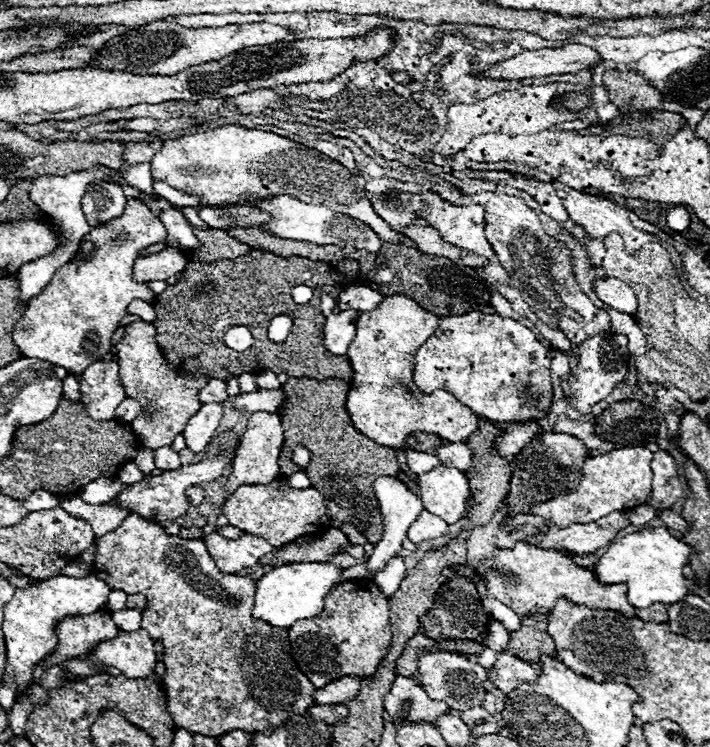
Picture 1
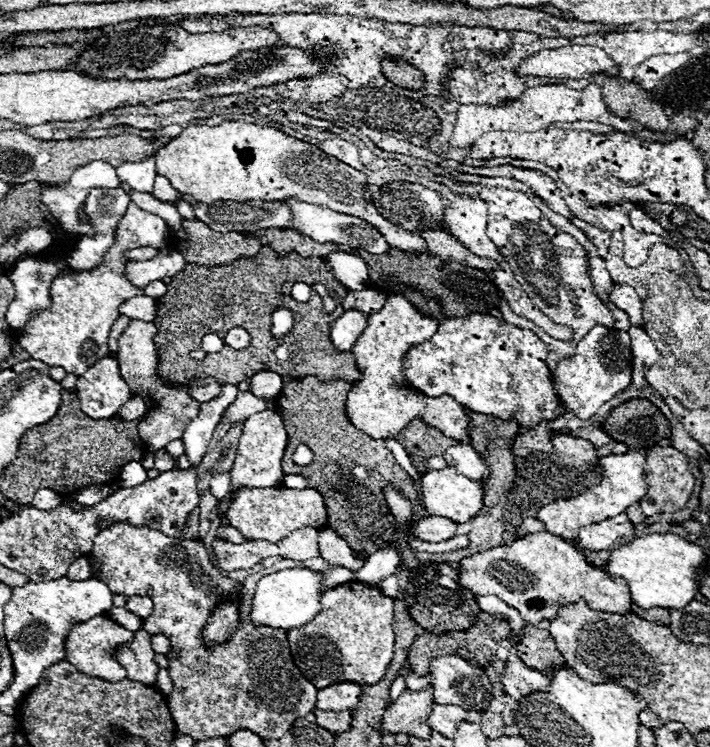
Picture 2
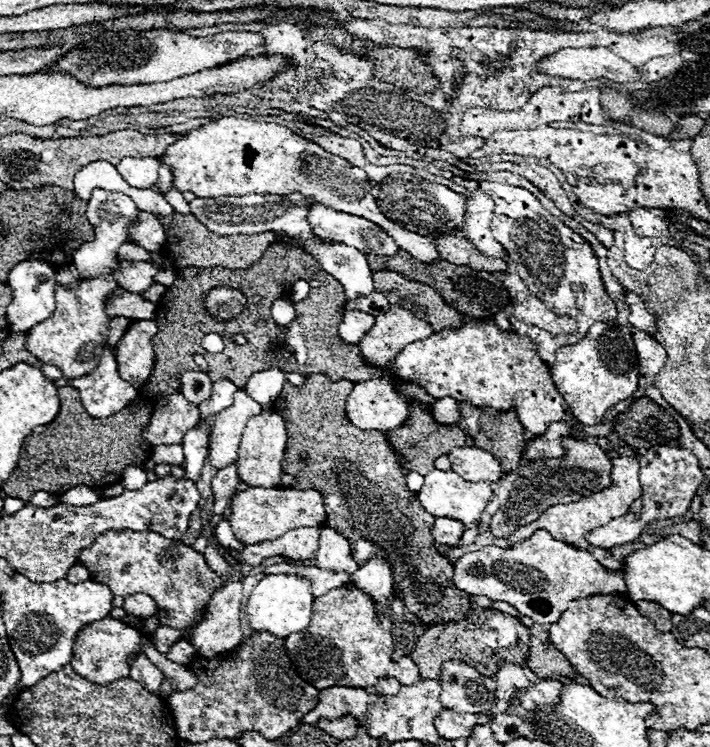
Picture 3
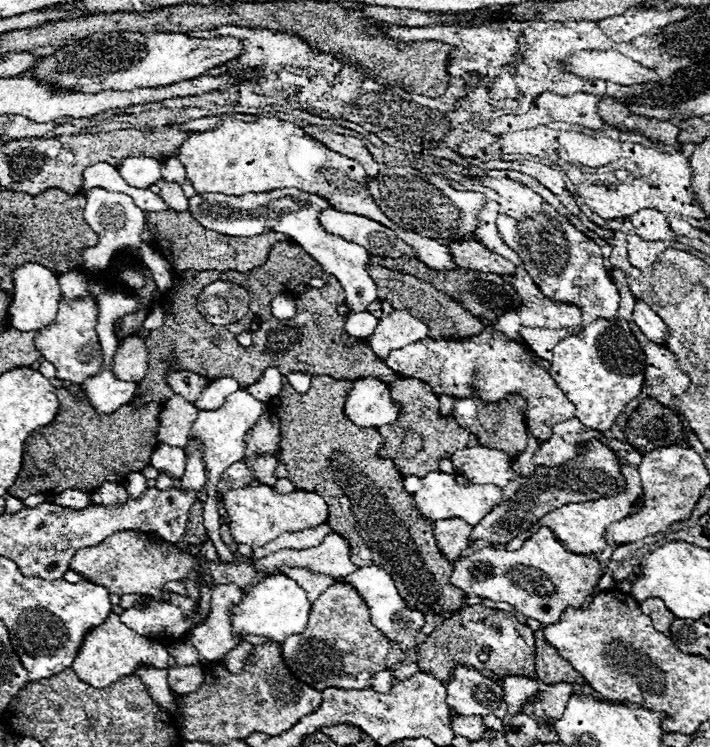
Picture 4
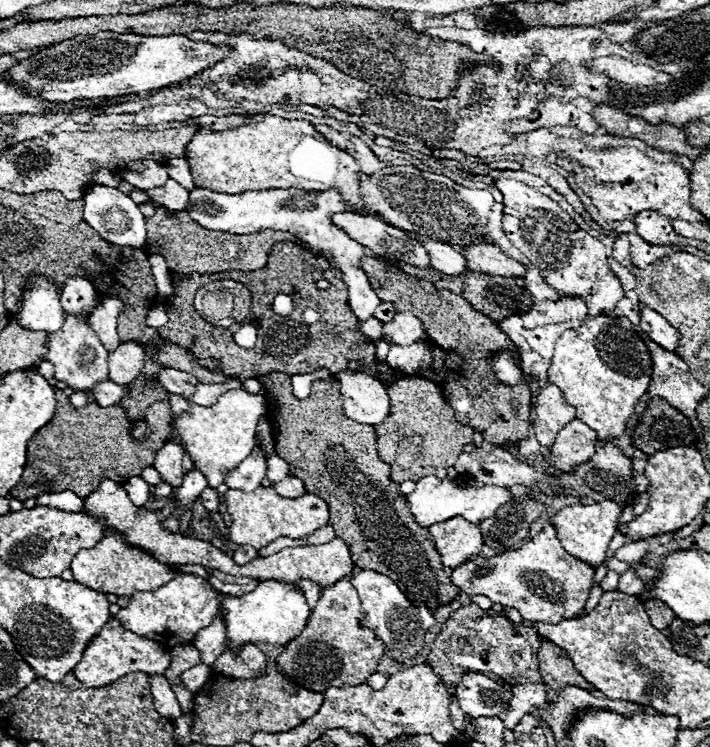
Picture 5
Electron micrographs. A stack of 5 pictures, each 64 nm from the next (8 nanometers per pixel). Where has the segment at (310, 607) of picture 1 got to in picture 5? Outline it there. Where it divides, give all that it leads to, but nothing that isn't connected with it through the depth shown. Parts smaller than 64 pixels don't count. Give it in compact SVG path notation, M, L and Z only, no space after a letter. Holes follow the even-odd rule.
M264 580L252 592L240 596L228 596L222 602L224 622L228 628L228 648L238 650L244 644L254 642L272 642L272 644L288 644L294 636L298 636L310 616L310 606L304 598L304 592L296 586L284 584L280 580Z

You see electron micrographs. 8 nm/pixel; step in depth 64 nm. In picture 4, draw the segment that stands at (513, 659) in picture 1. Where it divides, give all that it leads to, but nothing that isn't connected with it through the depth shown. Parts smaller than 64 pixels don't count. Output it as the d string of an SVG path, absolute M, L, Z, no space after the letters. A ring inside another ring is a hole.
M566 682L546 684L542 690L538 690L534 698L530 698L532 712L540 718L560 718L572 690L574 688Z

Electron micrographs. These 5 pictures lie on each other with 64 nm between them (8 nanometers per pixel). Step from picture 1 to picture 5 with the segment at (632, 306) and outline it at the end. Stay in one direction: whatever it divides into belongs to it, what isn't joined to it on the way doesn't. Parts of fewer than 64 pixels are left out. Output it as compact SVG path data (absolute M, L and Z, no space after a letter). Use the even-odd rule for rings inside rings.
M648 306L642 308L640 328L642 328L642 332L646 332L650 336L650 340L654 340L656 344L660 344L662 348L666 348L670 352L676 350L676 342L678 342L678 336L680 336L678 330L672 328L658 312L654 312Z

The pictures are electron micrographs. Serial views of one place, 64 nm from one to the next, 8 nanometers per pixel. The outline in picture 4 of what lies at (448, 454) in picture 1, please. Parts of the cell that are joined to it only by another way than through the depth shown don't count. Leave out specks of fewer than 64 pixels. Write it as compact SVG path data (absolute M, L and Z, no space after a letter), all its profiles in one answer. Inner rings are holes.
M474 446L474 448L456 450L450 460L452 460L454 472L472 482L494 484L502 488L514 476L512 462L500 450Z

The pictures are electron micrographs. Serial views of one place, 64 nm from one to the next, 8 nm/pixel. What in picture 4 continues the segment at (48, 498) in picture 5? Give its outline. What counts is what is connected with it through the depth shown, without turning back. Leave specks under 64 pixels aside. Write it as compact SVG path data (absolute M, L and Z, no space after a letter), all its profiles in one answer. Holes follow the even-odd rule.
M64 490L64 492L56 494L52 500L54 500L56 504L60 504L60 506L84 508L84 506L92 504L92 494L90 494L90 492L82 492L82 490Z

